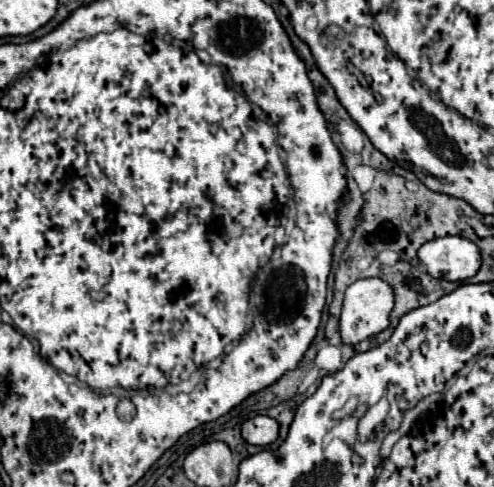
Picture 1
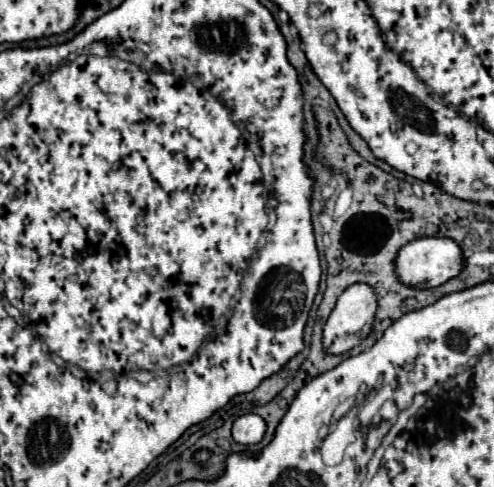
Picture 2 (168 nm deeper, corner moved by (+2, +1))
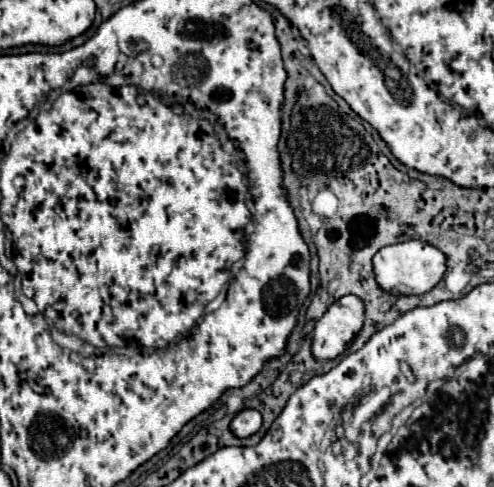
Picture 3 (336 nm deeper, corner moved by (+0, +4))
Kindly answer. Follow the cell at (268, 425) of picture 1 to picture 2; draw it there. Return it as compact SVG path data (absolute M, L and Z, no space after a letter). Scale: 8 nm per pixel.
M254 413L238 417L232 425L232 437L236 443L242 443L242 445L260 443L264 433L266 433L266 423L260 415L254 415Z

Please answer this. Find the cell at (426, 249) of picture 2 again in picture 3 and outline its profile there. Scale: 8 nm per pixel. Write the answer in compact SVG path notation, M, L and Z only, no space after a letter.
M406 240L382 248L374 256L378 286L390 294L424 294L432 290L446 272L446 254L424 240Z

